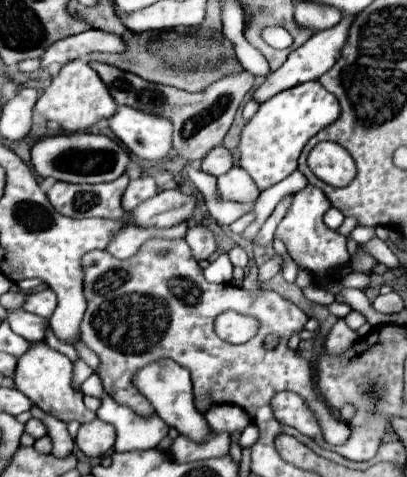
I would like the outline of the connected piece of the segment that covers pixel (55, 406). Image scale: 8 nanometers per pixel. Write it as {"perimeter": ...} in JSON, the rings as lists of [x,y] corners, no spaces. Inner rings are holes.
{"perimeter":[[[35,342],[35,344],[31,344],[29,352],[25,352],[19,358],[17,372],[15,372],[15,386],[25,396],[29,396],[31,402],[35,402],[35,406],[39,406],[45,414],[51,414],[51,416],[64,422],[71,422],[71,420],[77,420],[81,424],[93,422],[95,412],[85,408],[83,394],[79,394],[73,388],[72,378],[73,362],[65,354],[49,348],[45,342]]]}

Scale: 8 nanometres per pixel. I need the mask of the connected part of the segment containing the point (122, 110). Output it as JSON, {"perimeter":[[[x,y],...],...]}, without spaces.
{"perimeter":[[[119,106],[117,114],[109,118],[109,126],[115,132],[115,136],[139,158],[163,160],[173,150],[173,124],[169,118],[147,114],[143,110],[131,108],[131,106]]]}

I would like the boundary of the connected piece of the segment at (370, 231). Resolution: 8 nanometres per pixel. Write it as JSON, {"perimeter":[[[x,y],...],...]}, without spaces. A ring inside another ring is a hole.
{"perimeter":[[[357,226],[349,235],[349,237],[355,239],[358,244],[366,243],[374,236],[376,236],[375,228],[365,226]]]}

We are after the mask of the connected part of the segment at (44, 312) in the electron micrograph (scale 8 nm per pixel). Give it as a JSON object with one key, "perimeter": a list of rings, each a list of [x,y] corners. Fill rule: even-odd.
{"perimeter":[[[41,290],[41,292],[33,292],[27,296],[27,300],[23,302],[23,310],[27,312],[33,312],[33,314],[39,314],[43,318],[49,318],[53,314],[57,306],[57,296],[53,290]]]}

